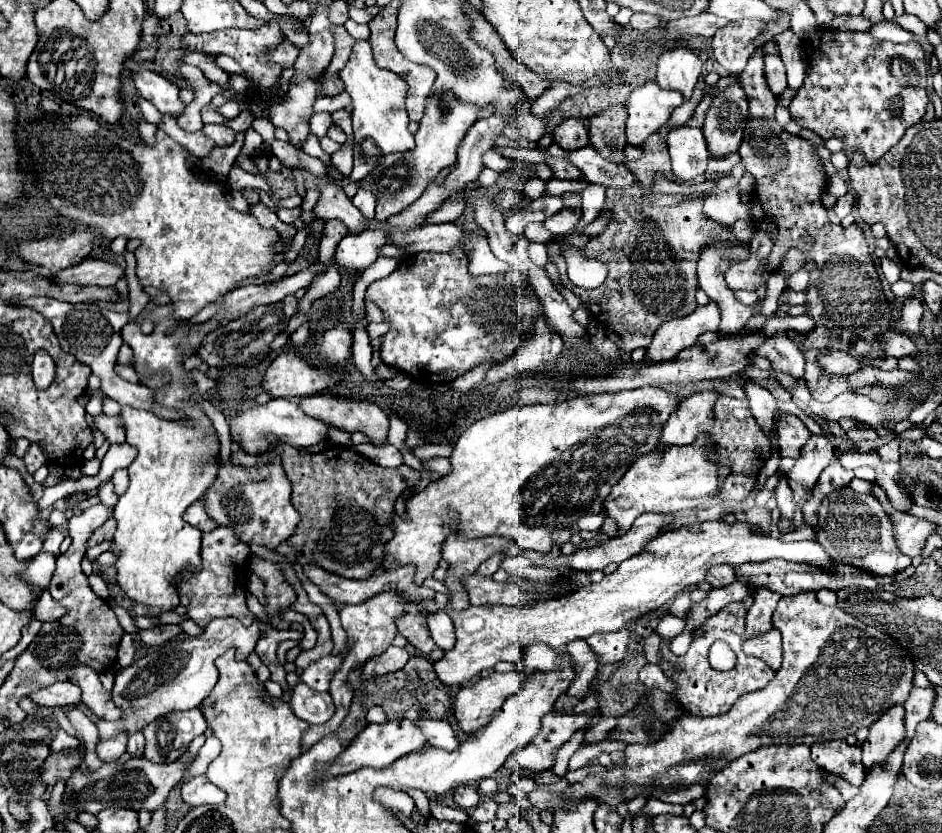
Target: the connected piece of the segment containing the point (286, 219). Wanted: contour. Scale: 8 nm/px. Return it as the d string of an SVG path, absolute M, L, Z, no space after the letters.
M279 209L277 211L277 217L283 221L283 223L289 223L289 225L295 225L297 231L303 229L303 221L299 219L299 209Z

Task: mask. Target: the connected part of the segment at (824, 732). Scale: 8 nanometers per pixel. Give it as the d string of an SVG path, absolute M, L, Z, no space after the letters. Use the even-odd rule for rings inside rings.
M805 591L793 597L781 597L771 621L773 627L779 629L783 635L783 663L773 681L767 683L767 687L755 693L745 693L725 715L685 715L677 719L677 723L671 727L671 733L667 733L663 741L655 741L655 745L627 745L623 765L613 765L599 773L589 773L583 781L569 785L567 791L559 793L557 797L569 797L573 801L595 799L597 803L617 807L619 803L629 803L633 797L645 795L647 799L661 799L665 803L685 805L703 797L709 779L729 761L749 751L777 745L783 737L799 739L811 735L845 739L847 735L853 735L859 727L869 727L871 723L875 723L887 709L891 709L891 705L905 705L913 685L915 663L911 661L911 655L881 629L863 623L861 619L845 613L839 607L825 607L817 601L813 591ZM685 767L691 767L699 777L681 777L681 769Z

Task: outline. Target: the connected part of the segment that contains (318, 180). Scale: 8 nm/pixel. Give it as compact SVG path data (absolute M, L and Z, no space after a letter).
M301 165L297 167L303 173L305 179L305 191L309 189L319 189L319 201L315 205L315 213L321 219L341 219L349 233L361 233L363 227L369 229L385 229L389 223L379 223L375 219L365 221L365 217L361 217L361 213L357 211L355 205L351 205L349 197L343 193L343 189L337 183L329 183L329 177L315 177L309 171L305 171Z

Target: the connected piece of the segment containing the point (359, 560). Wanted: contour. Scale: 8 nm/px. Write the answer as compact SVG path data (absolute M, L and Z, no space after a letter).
M281 445L275 453L263 455L263 461L273 457L283 459L283 469L293 485L291 503L301 515L299 527L291 539L277 547L277 553L301 565L315 563L341 577L371 577L379 569L385 543L393 537L389 521L395 499L407 487L419 483L419 471L407 465L395 469L379 467L363 455L335 445L313 455L301 455L295 447Z

